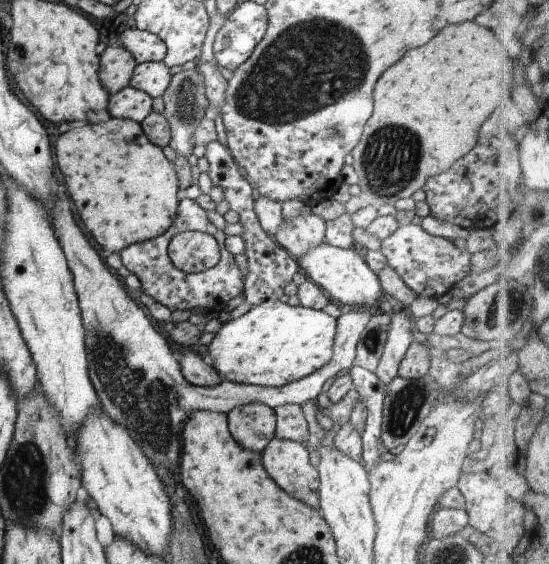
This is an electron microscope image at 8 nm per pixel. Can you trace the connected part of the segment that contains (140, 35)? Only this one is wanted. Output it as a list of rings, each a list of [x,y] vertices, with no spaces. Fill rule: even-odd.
[[[125,28],[120,32],[119,44],[124,46],[135,59],[135,62],[164,61],[167,54],[164,42],[149,31],[138,28]]]

